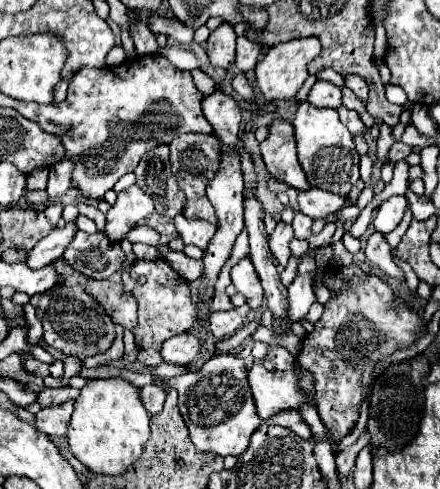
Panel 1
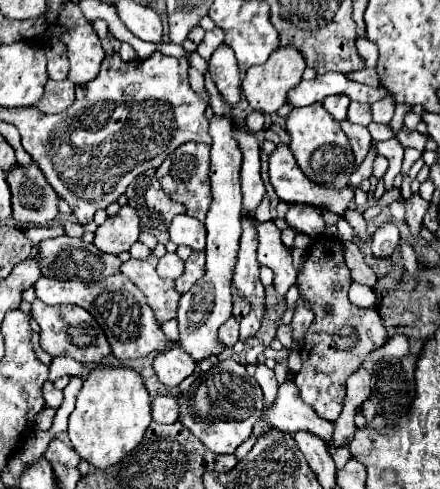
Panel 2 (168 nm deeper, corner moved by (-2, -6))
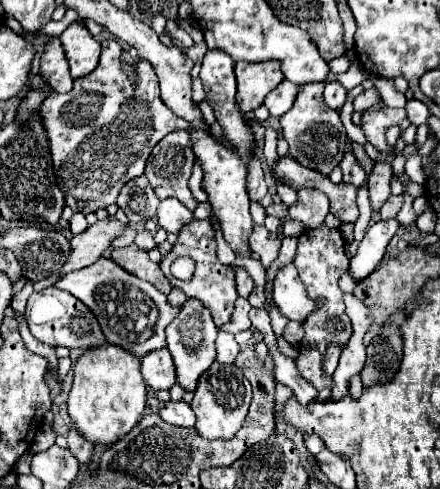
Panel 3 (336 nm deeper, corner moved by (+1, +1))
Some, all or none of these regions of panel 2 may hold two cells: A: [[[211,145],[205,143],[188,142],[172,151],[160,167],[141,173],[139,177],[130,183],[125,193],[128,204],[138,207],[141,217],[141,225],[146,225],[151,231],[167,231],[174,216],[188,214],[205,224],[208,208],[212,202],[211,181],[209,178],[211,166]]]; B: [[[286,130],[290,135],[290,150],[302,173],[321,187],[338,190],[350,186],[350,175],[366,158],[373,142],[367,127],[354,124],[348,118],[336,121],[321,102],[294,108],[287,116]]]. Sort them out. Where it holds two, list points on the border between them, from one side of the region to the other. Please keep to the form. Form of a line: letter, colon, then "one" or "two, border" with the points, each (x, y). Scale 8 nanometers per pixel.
A: two, border (157, 168), (156, 176), (161, 188), (175, 201), (180, 202), (185, 207), (187, 213)
B: two, border (340, 122), (340, 128), (348, 139), (356, 166)

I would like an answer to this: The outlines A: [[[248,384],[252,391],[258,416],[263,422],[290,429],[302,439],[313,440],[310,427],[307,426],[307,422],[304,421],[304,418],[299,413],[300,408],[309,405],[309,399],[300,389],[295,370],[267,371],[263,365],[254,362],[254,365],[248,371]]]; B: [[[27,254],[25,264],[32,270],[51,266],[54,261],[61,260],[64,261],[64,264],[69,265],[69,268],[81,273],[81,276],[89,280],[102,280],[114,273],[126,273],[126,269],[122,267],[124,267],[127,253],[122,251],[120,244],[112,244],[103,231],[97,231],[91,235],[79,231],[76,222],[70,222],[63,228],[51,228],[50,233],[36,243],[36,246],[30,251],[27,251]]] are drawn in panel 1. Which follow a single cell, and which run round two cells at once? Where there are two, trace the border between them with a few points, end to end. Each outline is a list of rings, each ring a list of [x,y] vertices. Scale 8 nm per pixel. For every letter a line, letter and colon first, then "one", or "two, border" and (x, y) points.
A: two, border (298, 411), (280, 411), (265, 421)
B: two, border (76, 229), (73, 237), (60, 255), (61, 259)

